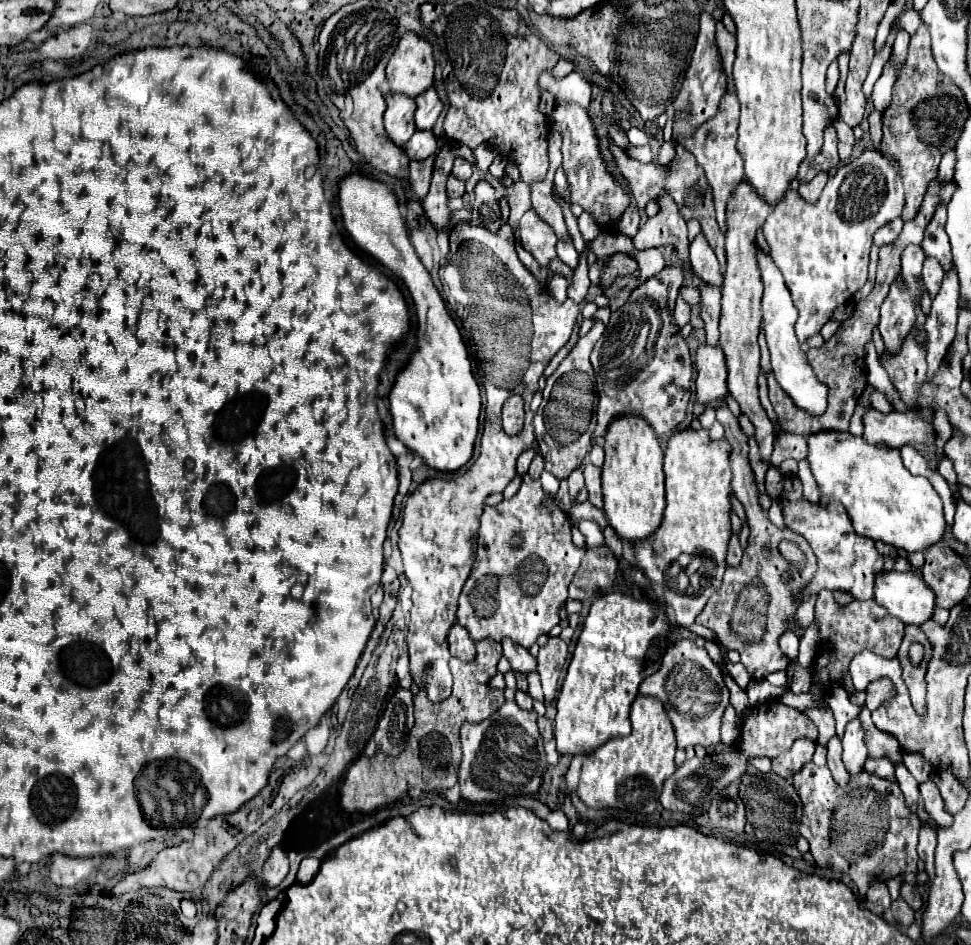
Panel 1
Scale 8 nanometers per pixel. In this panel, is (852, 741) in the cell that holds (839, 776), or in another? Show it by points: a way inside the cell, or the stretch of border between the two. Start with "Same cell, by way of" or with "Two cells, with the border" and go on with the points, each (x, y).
Two cells, with the border (841, 737), (841, 743), (843, 746), (843, 761), (846, 765), (846, 768), (848, 769), (848, 772), (851, 775)

